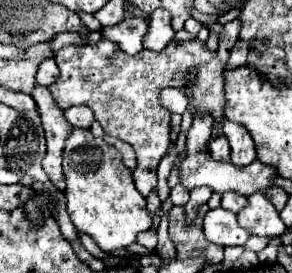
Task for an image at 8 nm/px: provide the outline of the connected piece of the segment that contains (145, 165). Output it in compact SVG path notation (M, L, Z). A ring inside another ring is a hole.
M100 40L98 44L88 46L64 46L56 54L56 64L60 68L60 78L50 86L50 92L56 100L56 104L62 110L68 110L72 106L84 104L92 108L95 119L100 122L106 134L112 134L124 142L128 142L137 156L138 168L134 170L134 184L140 190L142 196L148 196L150 190L156 188L158 178L156 170L164 156L164 152L170 148L170 110L166 110L160 104L160 92L164 88L180 88L184 84L184 76L196 68L196 64L204 64L216 56L216 50L210 50L200 40L172 40L162 52L144 50L136 56L128 56L120 50L118 44L112 44L110 40Z

